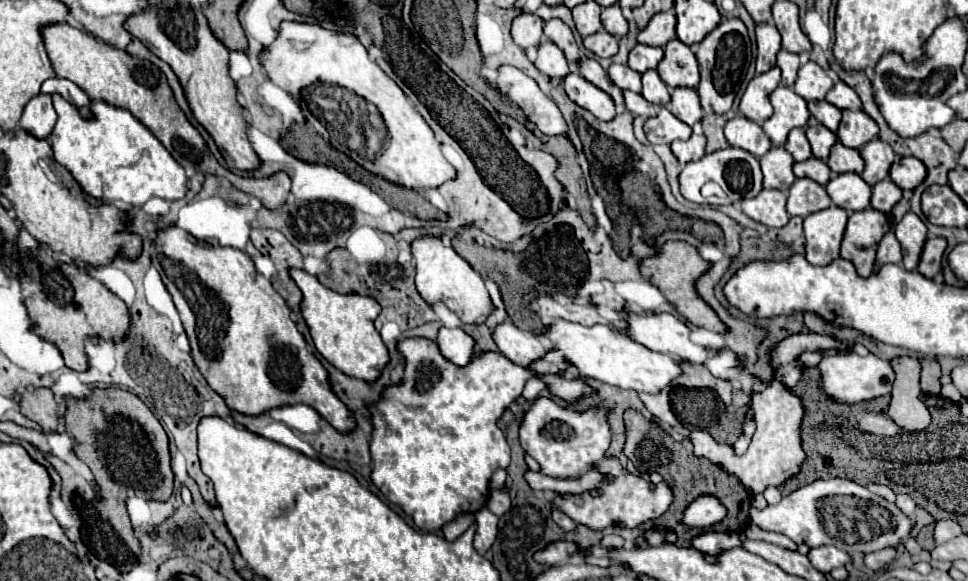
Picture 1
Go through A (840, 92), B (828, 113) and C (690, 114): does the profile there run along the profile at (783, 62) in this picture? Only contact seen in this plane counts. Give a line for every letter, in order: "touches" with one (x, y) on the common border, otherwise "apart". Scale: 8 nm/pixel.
A: apart
B: apart
C: apart

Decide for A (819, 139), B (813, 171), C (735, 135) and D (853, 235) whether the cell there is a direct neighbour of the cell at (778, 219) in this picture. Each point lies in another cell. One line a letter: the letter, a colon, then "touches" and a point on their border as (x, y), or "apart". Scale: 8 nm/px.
A: apart
B: apart
C: apart
D: apart

